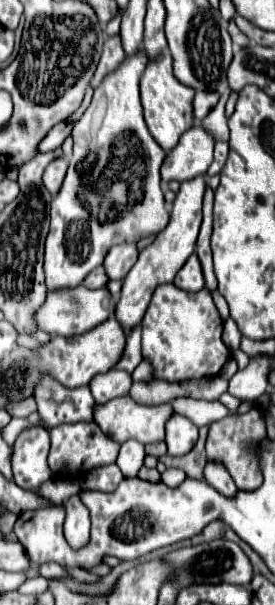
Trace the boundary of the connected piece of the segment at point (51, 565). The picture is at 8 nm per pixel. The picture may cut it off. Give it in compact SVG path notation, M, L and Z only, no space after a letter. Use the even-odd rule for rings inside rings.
M48 561L48 563L44 563L44 565L40 567L40 575L44 575L46 579L50 579L50 577L64 577L66 573L64 573L64 569L62 569L58 563Z

